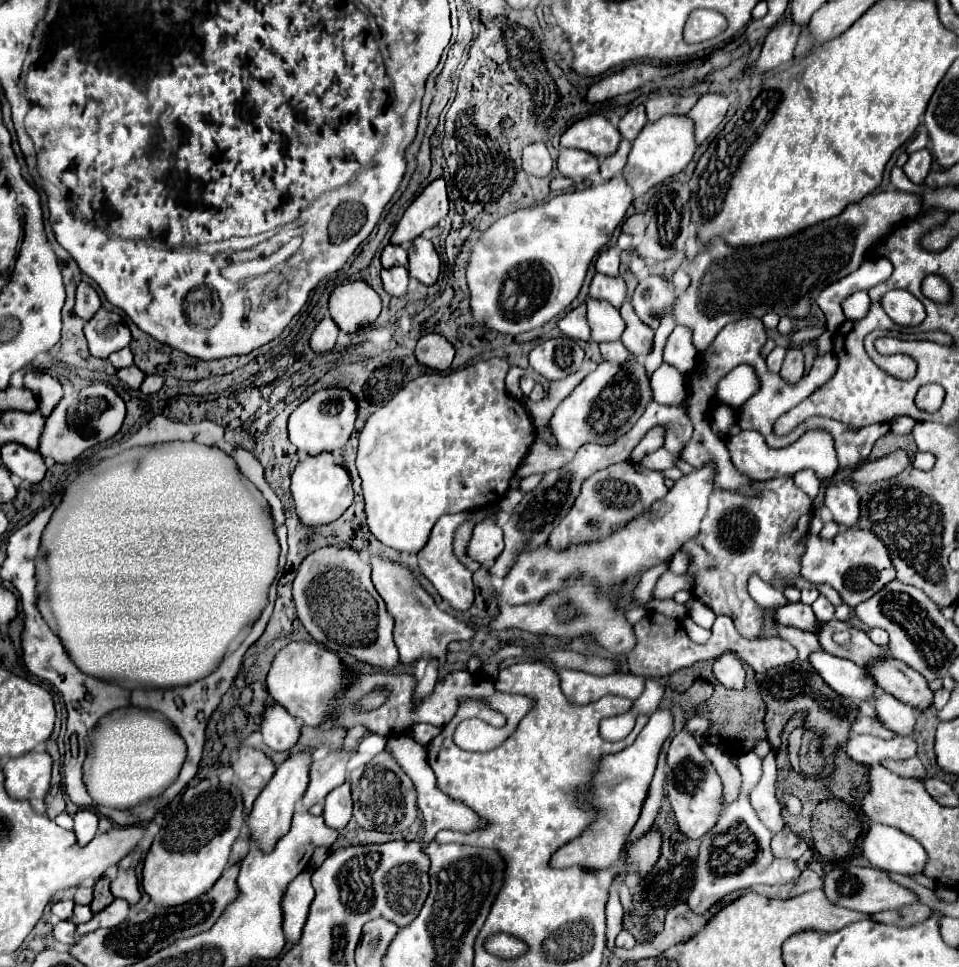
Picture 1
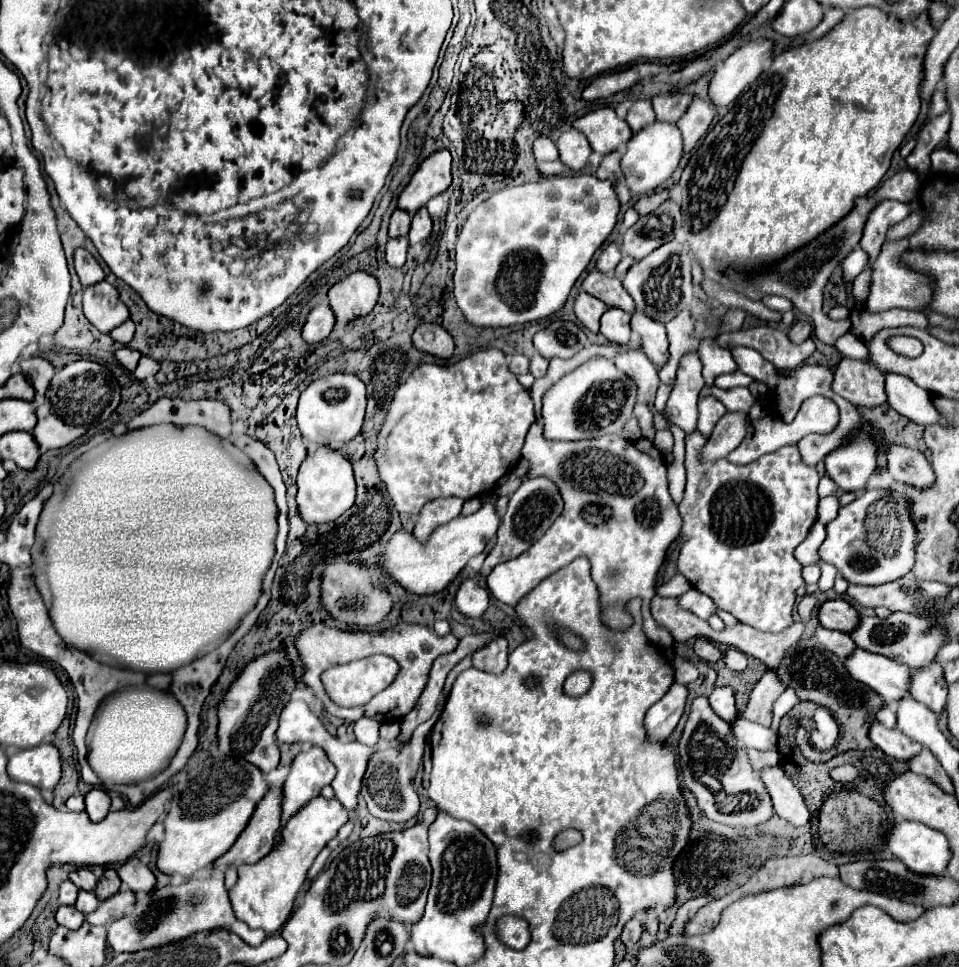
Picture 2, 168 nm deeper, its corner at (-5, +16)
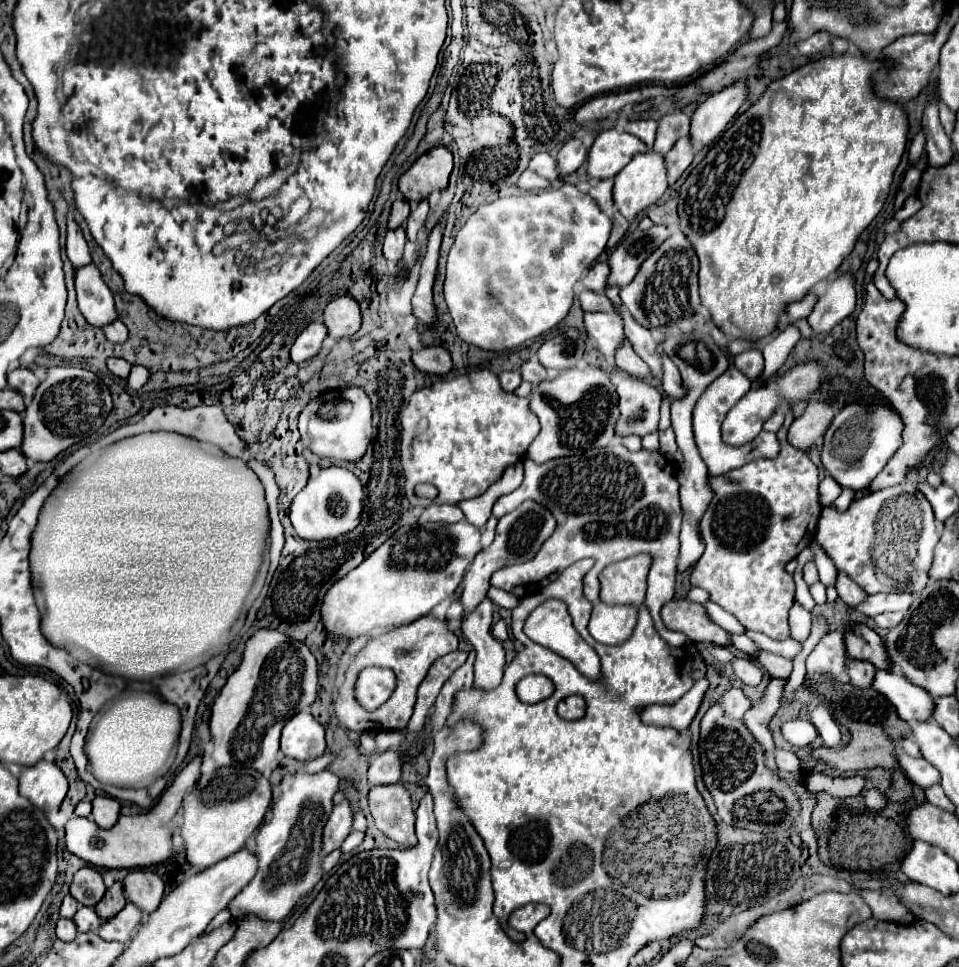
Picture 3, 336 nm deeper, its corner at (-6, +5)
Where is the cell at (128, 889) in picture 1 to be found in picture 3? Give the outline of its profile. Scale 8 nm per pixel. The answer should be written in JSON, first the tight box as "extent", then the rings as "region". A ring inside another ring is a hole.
{"extent":[123,869,163,913],"region":[[[133,869],[123,881],[125,897],[145,913],[153,913],[163,899],[163,881],[153,871]]]}

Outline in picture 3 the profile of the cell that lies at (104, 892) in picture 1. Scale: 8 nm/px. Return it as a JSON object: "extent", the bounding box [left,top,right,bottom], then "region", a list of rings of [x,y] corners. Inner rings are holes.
{"extent":[95,883,127,919],"region":[[[113,883],[107,893],[103,895],[103,899],[95,905],[95,911],[101,919],[111,919],[115,917],[123,907],[125,907],[127,899],[123,895],[123,885],[121,883]]]}

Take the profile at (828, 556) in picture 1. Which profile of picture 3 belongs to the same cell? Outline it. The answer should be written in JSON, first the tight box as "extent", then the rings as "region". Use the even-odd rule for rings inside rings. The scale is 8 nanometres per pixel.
{"extent":[817,483,939,595],"region":[[[913,483],[893,485],[875,493],[867,493],[861,499],[855,499],[845,511],[837,511],[833,505],[821,509],[817,523],[817,541],[823,545],[825,553],[833,559],[835,567],[849,573],[849,577],[867,593],[913,593],[917,595],[927,579],[929,567],[933,561],[933,547],[939,541],[933,509],[919,487]]]}

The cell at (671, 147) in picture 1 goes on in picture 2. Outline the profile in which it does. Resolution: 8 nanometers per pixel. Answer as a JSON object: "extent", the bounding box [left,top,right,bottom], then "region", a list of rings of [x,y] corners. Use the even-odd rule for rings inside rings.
{"extent":[622,122,684,196],"region":[[[652,122],[644,126],[640,132],[632,134],[632,140],[626,144],[626,152],[622,156],[622,172],[626,176],[626,184],[632,194],[642,196],[652,192],[656,186],[660,186],[664,180],[672,176],[672,172],[678,168],[680,158],[684,154],[684,146],[680,140],[680,128],[676,124],[668,122]]]}

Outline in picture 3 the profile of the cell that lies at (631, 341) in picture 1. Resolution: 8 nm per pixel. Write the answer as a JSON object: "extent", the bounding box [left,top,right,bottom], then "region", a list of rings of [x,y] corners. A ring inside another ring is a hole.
{"extent":[661,355,687,399],"region":[[[663,355],[663,379],[661,379],[663,391],[671,397],[671,399],[683,399],[687,395],[679,369],[675,367],[675,363],[671,359],[667,359],[667,355]]]}

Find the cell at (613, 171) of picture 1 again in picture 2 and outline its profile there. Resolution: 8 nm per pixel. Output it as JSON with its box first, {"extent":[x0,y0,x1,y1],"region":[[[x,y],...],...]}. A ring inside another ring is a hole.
{"extent":[596,150,630,202],"region":[[[616,150],[616,152],[610,152],[608,156],[604,156],[604,160],[600,162],[600,168],[596,170],[596,178],[600,180],[612,180],[614,186],[616,186],[616,192],[624,202],[630,200],[630,192],[628,192],[628,186],[624,184],[624,174],[620,170],[620,160],[622,160],[622,150]]]}

